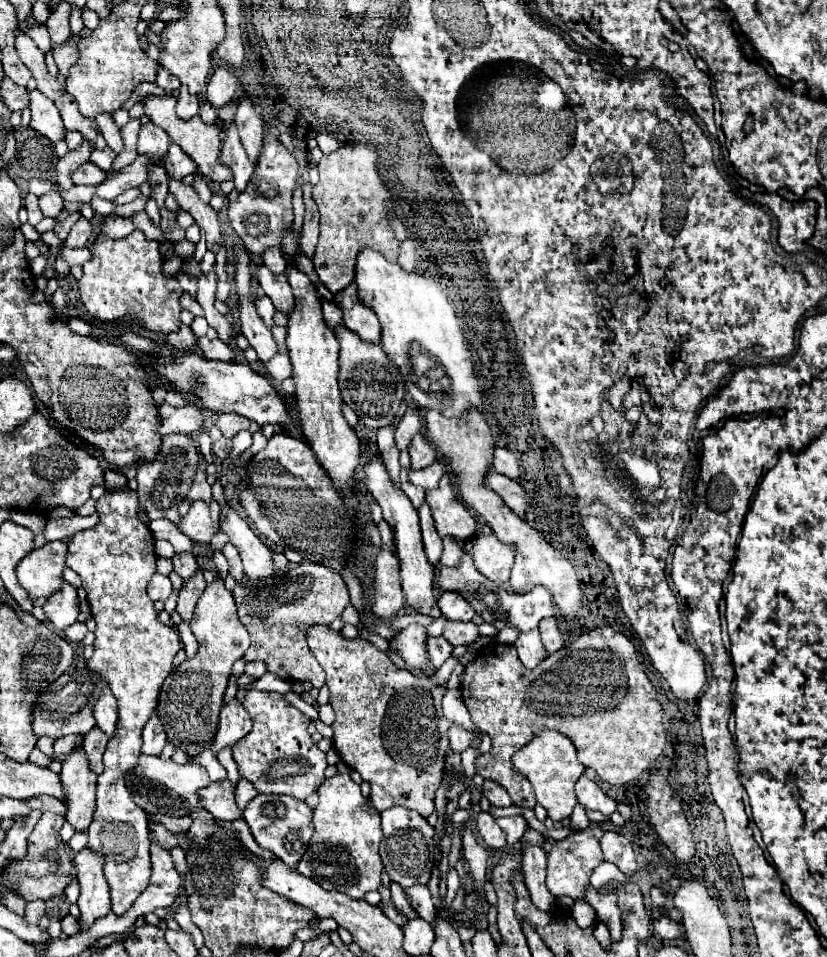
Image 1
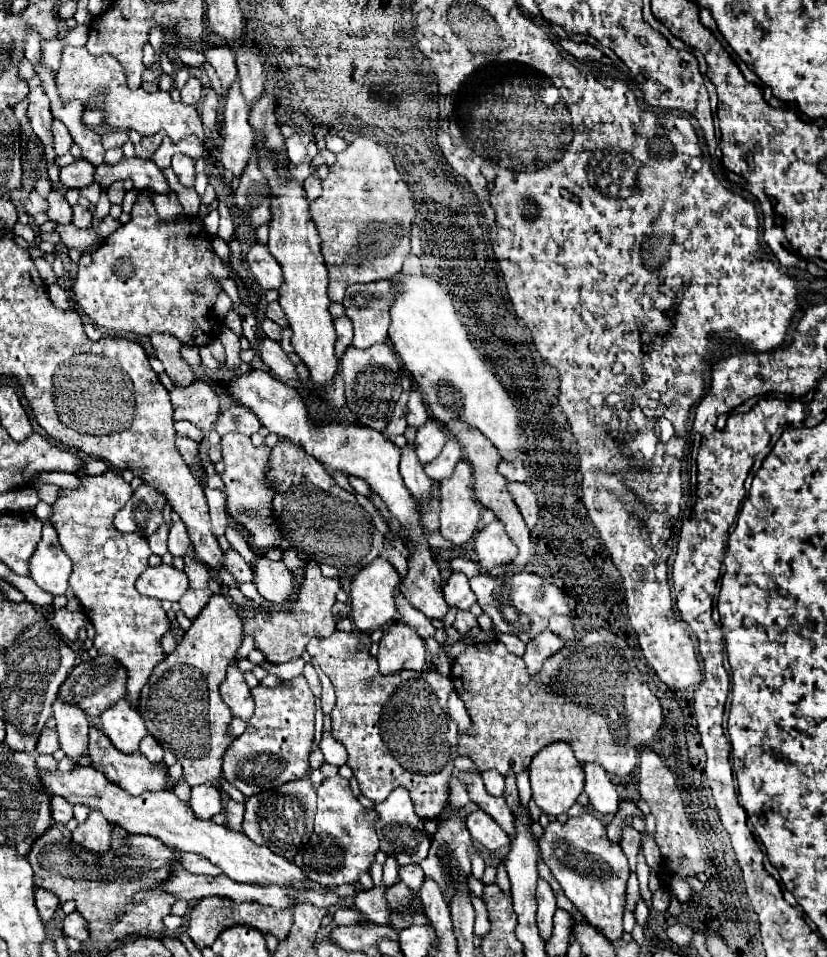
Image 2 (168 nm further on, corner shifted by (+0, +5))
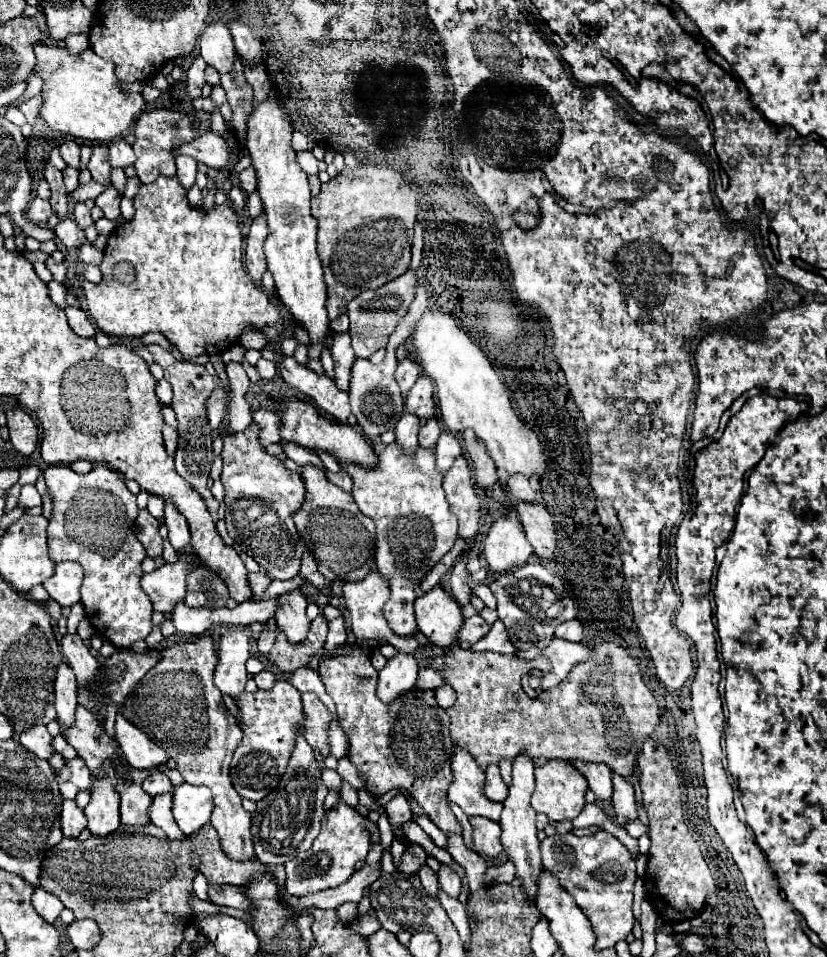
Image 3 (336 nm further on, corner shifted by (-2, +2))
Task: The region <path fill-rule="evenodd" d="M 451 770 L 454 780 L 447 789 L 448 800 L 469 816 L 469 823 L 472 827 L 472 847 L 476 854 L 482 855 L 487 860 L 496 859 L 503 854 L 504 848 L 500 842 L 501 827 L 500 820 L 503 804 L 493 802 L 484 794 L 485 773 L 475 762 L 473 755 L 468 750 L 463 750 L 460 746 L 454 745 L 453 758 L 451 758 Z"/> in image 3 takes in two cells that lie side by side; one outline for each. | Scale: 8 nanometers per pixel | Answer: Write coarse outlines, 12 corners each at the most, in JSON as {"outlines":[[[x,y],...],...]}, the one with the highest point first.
{"outlines":[[[454,745],[448,800],[498,822],[503,804],[484,794],[485,773]],[[470,816],[472,847],[489,861],[503,854],[498,822]]]}

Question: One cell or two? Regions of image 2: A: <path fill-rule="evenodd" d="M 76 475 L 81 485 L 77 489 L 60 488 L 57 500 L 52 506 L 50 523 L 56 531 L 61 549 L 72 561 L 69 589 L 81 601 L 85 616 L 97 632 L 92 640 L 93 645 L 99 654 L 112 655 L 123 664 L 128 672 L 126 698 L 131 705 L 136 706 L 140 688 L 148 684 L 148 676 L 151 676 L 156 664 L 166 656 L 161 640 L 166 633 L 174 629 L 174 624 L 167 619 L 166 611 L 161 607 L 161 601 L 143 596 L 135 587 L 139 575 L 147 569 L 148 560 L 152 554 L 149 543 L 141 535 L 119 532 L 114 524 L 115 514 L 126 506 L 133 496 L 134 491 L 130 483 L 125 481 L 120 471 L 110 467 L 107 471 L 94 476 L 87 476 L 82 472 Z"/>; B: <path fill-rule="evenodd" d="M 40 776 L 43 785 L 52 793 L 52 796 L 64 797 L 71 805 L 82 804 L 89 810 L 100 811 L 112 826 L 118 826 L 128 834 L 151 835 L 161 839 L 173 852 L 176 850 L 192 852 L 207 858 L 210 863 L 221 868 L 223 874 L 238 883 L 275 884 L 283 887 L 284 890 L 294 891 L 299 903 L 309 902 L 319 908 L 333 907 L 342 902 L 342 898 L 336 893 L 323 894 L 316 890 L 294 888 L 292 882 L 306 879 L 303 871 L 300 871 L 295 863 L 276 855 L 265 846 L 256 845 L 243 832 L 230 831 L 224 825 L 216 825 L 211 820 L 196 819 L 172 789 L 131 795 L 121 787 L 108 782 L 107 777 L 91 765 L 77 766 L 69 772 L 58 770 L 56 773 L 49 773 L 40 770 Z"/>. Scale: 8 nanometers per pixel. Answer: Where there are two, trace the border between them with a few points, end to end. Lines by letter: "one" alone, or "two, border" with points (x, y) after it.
A: one
B: one

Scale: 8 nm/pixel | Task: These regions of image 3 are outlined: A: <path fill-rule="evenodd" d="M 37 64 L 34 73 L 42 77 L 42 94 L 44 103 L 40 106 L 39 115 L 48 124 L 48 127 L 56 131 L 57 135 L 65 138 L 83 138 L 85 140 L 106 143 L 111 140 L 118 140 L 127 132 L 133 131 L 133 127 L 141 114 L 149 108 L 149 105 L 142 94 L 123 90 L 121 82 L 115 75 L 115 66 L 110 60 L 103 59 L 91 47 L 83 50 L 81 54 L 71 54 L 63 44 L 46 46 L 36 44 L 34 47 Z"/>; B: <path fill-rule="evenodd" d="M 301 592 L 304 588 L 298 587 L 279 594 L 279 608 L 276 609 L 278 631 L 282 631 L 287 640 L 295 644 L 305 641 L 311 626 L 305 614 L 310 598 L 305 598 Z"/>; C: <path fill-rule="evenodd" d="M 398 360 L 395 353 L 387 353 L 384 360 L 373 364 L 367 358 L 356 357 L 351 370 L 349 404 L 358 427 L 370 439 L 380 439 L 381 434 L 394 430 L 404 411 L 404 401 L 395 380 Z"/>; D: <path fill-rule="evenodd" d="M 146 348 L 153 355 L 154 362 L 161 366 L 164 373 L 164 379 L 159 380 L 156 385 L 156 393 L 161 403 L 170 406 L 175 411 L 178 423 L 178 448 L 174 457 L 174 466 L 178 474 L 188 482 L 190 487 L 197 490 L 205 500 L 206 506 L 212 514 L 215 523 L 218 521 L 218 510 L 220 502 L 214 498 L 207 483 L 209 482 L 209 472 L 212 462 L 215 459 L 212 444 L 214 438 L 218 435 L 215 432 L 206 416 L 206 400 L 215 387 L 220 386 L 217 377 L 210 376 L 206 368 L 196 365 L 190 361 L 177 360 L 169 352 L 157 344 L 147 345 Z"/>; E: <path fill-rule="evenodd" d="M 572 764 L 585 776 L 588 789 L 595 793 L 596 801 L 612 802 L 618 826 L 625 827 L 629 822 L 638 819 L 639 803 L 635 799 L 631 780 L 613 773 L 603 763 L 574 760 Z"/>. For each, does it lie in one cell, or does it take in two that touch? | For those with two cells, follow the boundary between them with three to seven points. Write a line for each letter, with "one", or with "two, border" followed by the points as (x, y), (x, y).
A: one
B: one
C: one
D: two, border (163, 379), (170, 385), (172, 390), (170, 406)
E: two, border (614, 773), (611, 777), (611, 801)

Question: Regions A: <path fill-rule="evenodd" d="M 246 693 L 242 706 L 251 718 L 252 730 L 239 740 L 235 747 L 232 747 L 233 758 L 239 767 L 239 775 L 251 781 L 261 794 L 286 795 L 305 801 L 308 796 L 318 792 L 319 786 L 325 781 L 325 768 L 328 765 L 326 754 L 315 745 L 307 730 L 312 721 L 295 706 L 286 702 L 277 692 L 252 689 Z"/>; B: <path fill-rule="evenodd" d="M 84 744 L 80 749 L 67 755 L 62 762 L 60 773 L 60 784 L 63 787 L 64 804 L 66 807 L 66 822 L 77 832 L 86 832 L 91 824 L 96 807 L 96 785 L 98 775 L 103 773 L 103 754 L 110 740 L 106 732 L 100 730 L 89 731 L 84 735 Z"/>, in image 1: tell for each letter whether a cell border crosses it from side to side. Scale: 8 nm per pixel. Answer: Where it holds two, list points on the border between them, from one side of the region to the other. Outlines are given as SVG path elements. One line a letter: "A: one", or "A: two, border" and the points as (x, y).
A: one
B: two, border (81, 747), (88, 765), (97, 775)

